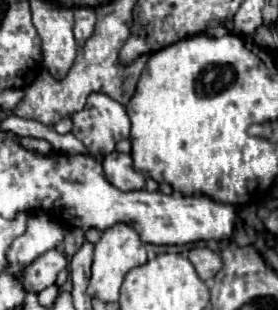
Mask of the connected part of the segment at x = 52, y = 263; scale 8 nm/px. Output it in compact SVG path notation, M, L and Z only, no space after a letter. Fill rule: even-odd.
M50 250L48 254L42 254L32 266L24 270L24 288L28 292L42 292L46 286L56 282L56 276L60 270L64 270L68 260L58 250Z

